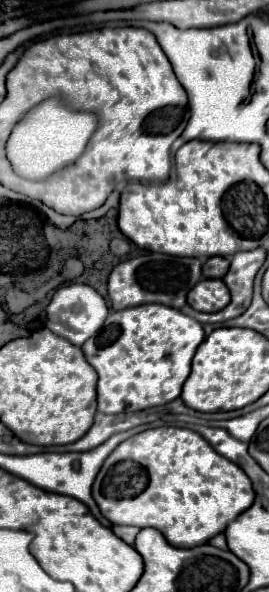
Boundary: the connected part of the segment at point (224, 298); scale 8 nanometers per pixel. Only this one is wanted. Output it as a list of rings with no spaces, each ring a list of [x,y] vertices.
[[[202,279],[188,293],[188,305],[202,313],[214,313],[230,303],[230,291],[222,279]]]

